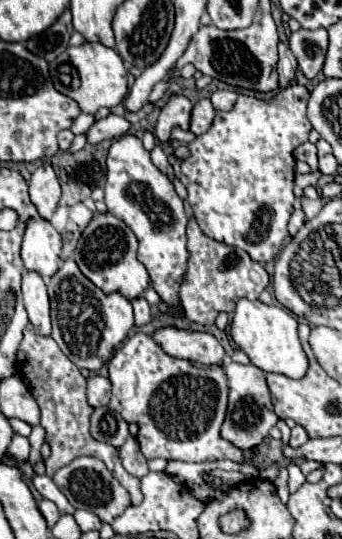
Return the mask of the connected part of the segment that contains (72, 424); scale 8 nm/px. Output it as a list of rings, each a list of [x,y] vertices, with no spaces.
[[[29,324],[25,328],[23,342],[17,350],[17,370],[27,380],[29,390],[33,398],[37,400],[41,408],[41,426],[47,430],[47,442],[51,446],[51,456],[45,460],[47,464],[47,476],[53,476],[59,468],[73,462],[79,456],[93,456],[105,462],[109,472],[119,480],[123,488],[131,494],[131,502],[137,506],[143,500],[143,494],[139,490],[139,478],[131,476],[119,458],[119,452],[115,446],[107,442],[97,442],[89,432],[89,418],[93,414],[93,408],[87,404],[85,398],[85,378],[81,376],[79,368],[59,350],[55,340],[51,336],[41,336],[35,332],[35,328]]]

